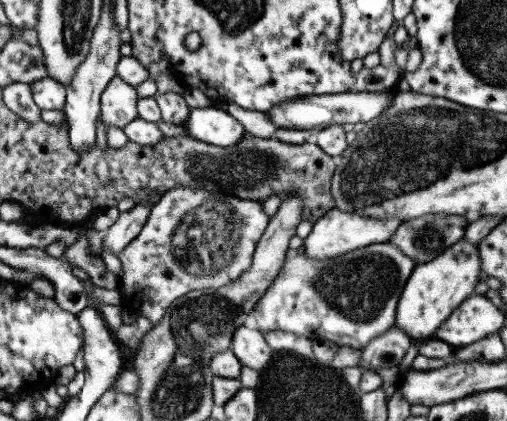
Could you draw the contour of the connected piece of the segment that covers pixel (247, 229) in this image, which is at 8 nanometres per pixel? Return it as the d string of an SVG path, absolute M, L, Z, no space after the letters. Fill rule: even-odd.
M179 186L166 190L151 207L139 234L117 255L121 265L118 275L120 308L135 316L145 316L153 326L161 319L165 308L179 296L192 290L219 288L237 279L251 265L255 245L268 220L257 200L239 200L202 187Z

